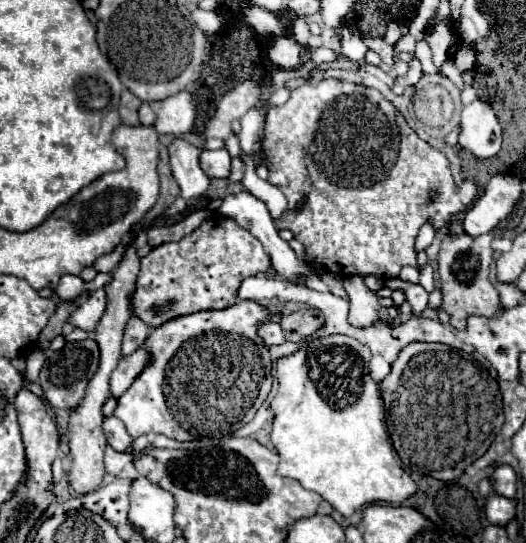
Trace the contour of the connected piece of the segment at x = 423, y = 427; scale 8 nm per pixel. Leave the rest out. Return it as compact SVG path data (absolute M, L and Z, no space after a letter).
M411 342L399 352L389 376L379 388L385 402L387 428L403 466L443 482L457 480L469 464L481 458L505 422L497 380L471 354L445 344Z

